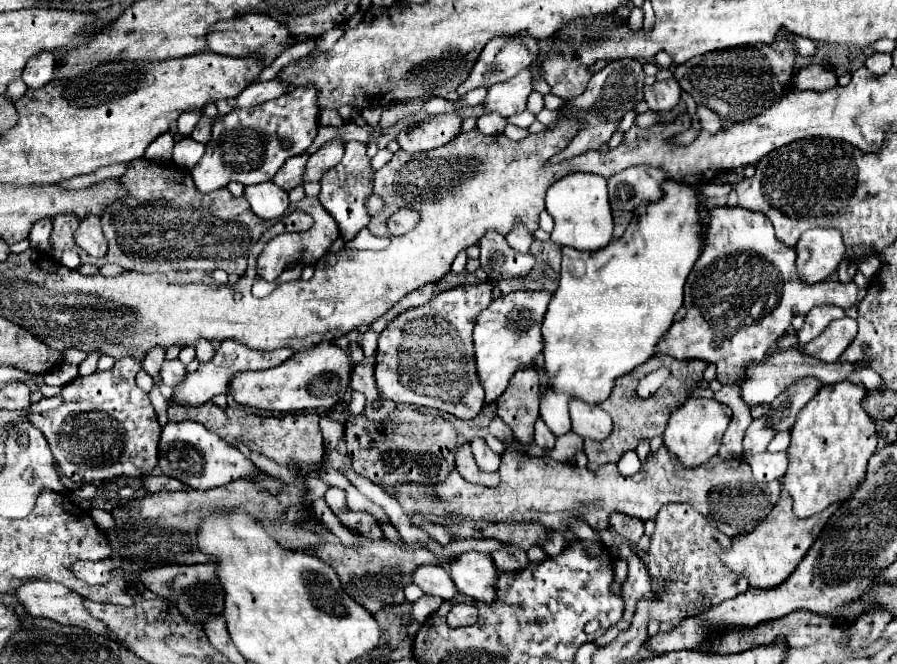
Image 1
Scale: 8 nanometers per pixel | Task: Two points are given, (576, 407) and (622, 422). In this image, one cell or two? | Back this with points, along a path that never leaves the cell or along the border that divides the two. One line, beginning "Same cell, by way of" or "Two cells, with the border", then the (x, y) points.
Two cells, with the border (585, 440), (606, 439), (613, 430), (612, 417), (600, 406), (600, 404)

